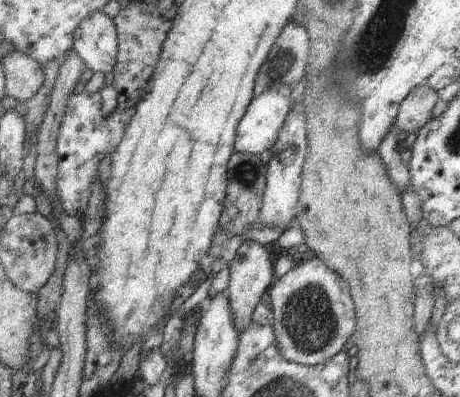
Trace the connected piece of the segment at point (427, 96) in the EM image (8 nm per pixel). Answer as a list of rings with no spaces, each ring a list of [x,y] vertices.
[[[417,87],[401,105],[396,127],[403,133],[418,133],[433,118],[433,107],[439,103],[439,95],[431,87]]]

